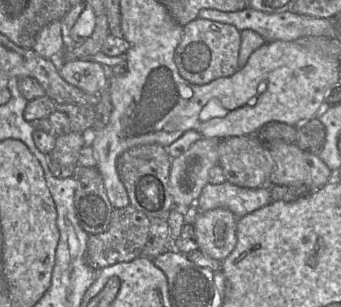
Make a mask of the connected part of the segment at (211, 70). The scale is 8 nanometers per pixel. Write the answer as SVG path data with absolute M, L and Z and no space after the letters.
M197 18L183 27L183 38L175 50L174 62L183 79L194 85L205 85L236 73L240 48L241 31L235 26Z

